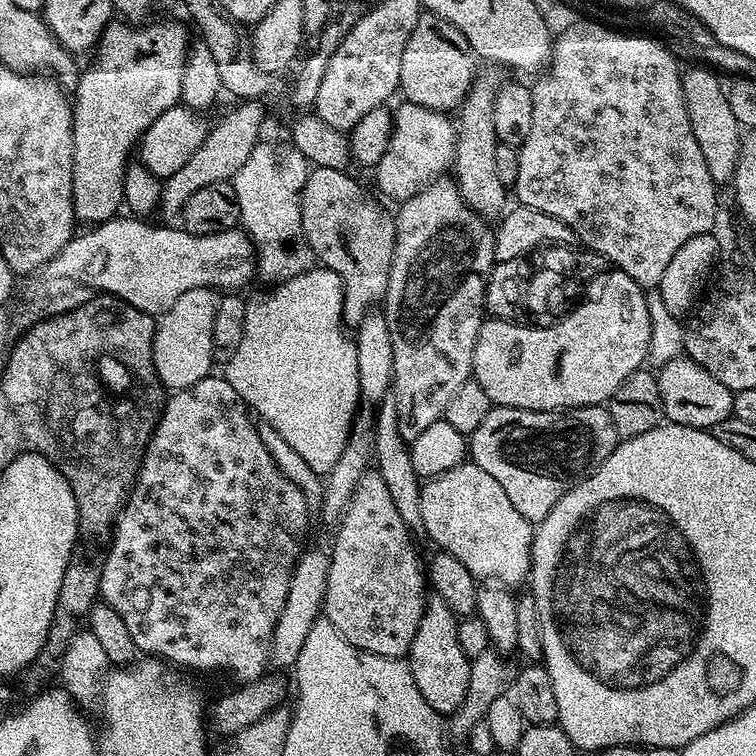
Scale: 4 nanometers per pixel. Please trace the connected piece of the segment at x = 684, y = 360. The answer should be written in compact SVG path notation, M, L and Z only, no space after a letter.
M682 354L676 360L659 365L656 381L658 390L662 394L665 421L710 430L718 422L733 415L734 393L726 386L722 386L722 382L718 382L718 378L710 374L710 370L702 370L702 366L698 366L698 362L689 360L687 355Z

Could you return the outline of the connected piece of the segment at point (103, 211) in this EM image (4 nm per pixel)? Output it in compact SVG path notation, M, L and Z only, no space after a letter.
M156 20L153 24L149 22L141 23L139 26L133 26L128 22L110 22L104 28L104 33L100 35L99 41L94 49L96 57L92 60L92 65L88 69L79 73L74 89L74 103L72 107L72 137L74 138L74 154L72 155L72 197L74 198L74 214L77 221L84 226L95 226L111 220L121 211L124 204L124 170L130 163L128 151L135 149L140 143L140 137L144 131L166 110L177 107L180 104L180 95L182 94L182 74L184 73L184 64L188 60L190 51L190 35L176 20Z

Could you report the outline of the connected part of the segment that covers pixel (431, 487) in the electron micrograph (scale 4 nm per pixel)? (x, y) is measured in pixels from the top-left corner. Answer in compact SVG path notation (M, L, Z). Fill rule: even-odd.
M465 462L441 476L431 477L420 489L423 531L428 532L435 547L454 554L477 581L496 581L505 586L529 579L532 571L533 521L522 518L482 466Z

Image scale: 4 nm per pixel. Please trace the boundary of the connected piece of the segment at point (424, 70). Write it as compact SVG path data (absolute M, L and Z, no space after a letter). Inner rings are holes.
M422 14L406 50L402 50L399 91L409 104L426 106L426 110L451 113L468 99L468 92L478 75L478 57L466 38L450 22L431 14Z

